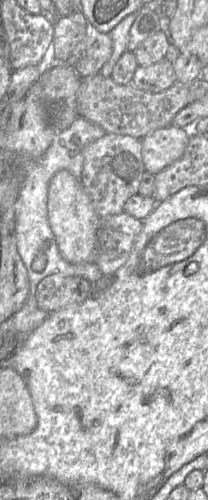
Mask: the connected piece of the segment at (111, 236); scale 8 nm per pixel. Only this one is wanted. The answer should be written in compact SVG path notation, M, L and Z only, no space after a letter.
M125 212L99 218L93 262L104 276L114 274L126 263L142 228L141 220Z

